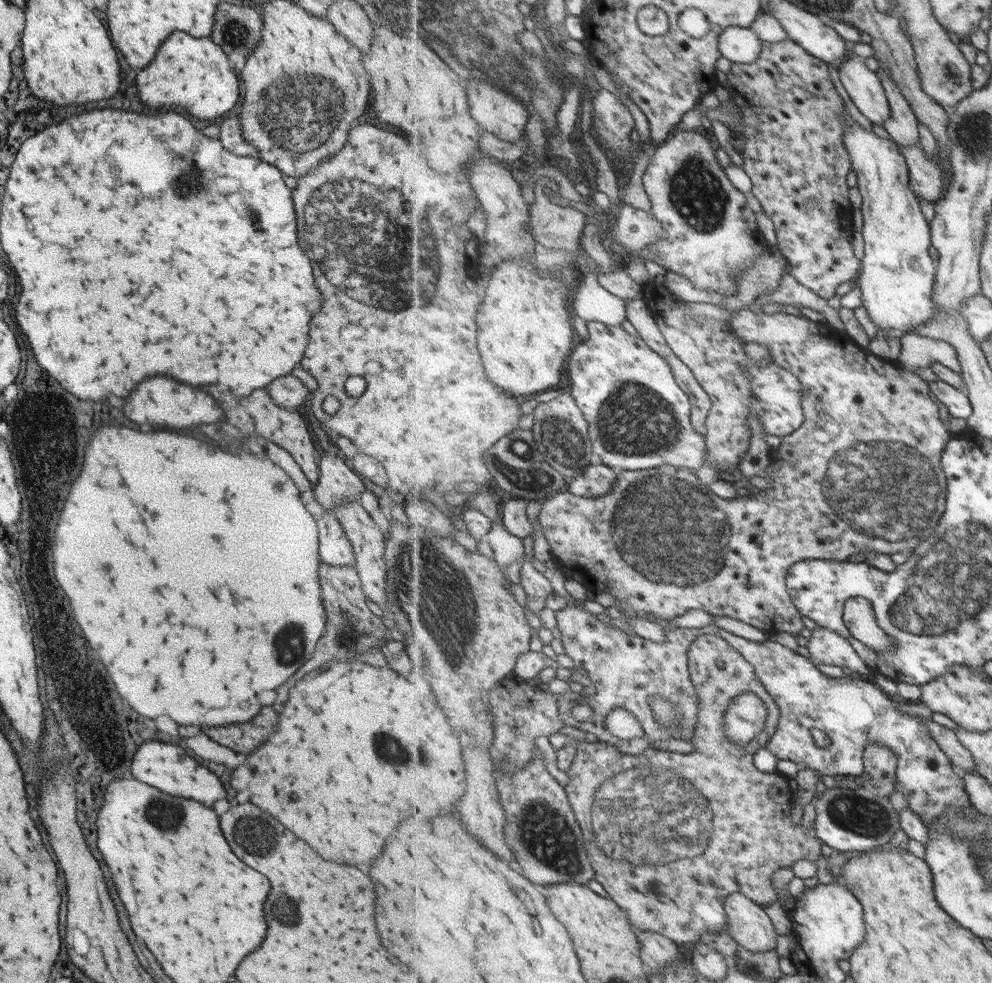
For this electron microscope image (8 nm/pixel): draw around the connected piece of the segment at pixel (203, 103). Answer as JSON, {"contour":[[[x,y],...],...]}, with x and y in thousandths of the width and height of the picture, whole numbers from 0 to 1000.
{"contour":[[[174,33],[162,43],[156,59],[136,77],[136,90],[148,108],[160,110],[182,106],[184,112],[201,122],[227,116],[241,100],[239,79],[223,49],[211,39],[193,39],[186,33]]]}

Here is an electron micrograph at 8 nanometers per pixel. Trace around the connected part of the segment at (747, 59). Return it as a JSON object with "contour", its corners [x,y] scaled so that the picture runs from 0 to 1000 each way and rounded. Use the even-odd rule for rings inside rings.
{"contour":[[[735,26],[726,35],[725,51],[738,64],[757,65],[769,51],[769,41],[756,27]]]}

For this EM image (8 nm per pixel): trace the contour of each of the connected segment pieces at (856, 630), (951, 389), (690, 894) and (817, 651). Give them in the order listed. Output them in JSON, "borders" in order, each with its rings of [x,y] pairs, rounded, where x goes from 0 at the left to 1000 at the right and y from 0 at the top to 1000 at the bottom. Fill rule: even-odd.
{"borders":[[[[872,607],[858,608],[851,621],[852,636],[856,638],[864,651],[873,655],[880,662],[903,661],[905,653],[893,645],[882,629],[881,616]]],[[[947,386],[938,389],[938,397],[956,416],[958,425],[974,427],[982,420],[978,405],[969,395]]],[[[710,645],[704,647],[702,652],[697,656],[695,663],[696,670],[696,685],[699,690],[699,694],[701,695],[701,700],[703,700],[703,706],[705,706],[705,733],[704,741],[702,742],[701,749],[697,753],[697,757],[701,760],[701,765],[695,767],[684,767],[671,765],[661,762],[654,762],[650,764],[650,766],[644,768],[638,768],[637,766],[628,766],[622,762],[622,760],[616,759],[616,757],[611,757],[611,755],[607,755],[602,753],[601,755],[594,756],[594,753],[589,753],[588,748],[589,744],[584,745],[583,743],[578,743],[578,747],[574,747],[574,757],[582,764],[582,770],[580,771],[577,780],[573,783],[572,788],[574,789],[574,796],[572,798],[572,805],[575,812],[575,817],[580,820],[580,826],[590,826],[590,828],[582,828],[582,832],[584,832],[584,839],[587,841],[587,845],[590,849],[590,865],[592,865],[592,871],[594,871],[594,879],[598,881],[598,885],[600,885],[600,893],[598,893],[601,897],[603,897],[609,906],[614,910],[615,915],[618,916],[624,922],[624,924],[628,924],[633,930],[634,939],[645,947],[657,947],[662,948],[664,950],[669,950],[671,953],[676,953],[677,957],[680,957],[684,960],[684,963],[690,965],[692,969],[697,969],[701,966],[701,962],[705,959],[706,952],[709,949],[714,949],[715,947],[734,947],[734,932],[732,925],[732,916],[733,910],[736,910],[740,907],[746,907],[752,909],[755,914],[758,914],[761,918],[765,918],[766,921],[774,921],[779,920],[779,918],[783,918],[784,907],[782,903],[780,903],[780,897],[778,894],[779,889],[783,887],[785,884],[790,884],[791,882],[799,881],[804,875],[807,874],[816,874],[819,876],[824,876],[828,872],[830,872],[830,867],[828,867],[828,861],[830,861],[830,856],[824,850],[821,840],[816,845],[811,846],[809,842],[807,842],[807,838],[801,838],[799,836],[799,822],[797,822],[797,811],[800,803],[800,798],[795,798],[795,793],[791,793],[790,789],[785,789],[785,785],[777,785],[771,786],[767,785],[767,783],[763,783],[759,778],[759,771],[761,771],[761,765],[763,763],[767,763],[767,761],[772,761],[774,759],[774,755],[776,751],[781,747],[781,744],[784,742],[784,737],[787,730],[787,723],[785,723],[785,717],[779,711],[779,708],[775,706],[775,703],[771,701],[769,695],[767,695],[764,687],[761,686],[761,681],[759,677],[740,658],[737,657],[736,653],[733,653],[732,650],[726,648],[725,646],[714,646]],[[753,704],[761,705],[761,707],[765,707],[767,711],[769,711],[769,715],[773,721],[775,721],[775,730],[771,736],[771,741],[762,749],[762,752],[759,752],[755,759],[743,759],[743,756],[740,756],[733,747],[732,744],[732,732],[731,727],[733,727],[733,723],[735,723],[735,719],[739,714],[739,711],[743,711],[743,709],[749,707]],[[654,777],[660,777],[660,779],[664,779],[665,781],[676,781],[676,783],[684,783],[684,789],[682,789],[682,796],[686,796],[684,799],[684,840],[682,838],[668,838],[664,832],[660,832],[660,840],[663,840],[663,845],[668,845],[669,842],[684,842],[684,848],[680,848],[680,850],[684,850],[684,855],[672,855],[669,861],[666,861],[668,857],[664,855],[664,852],[656,852],[658,857],[650,857],[650,852],[648,850],[652,850],[652,848],[648,848],[650,844],[660,844],[660,840],[633,840],[630,842],[629,840],[624,840],[624,836],[622,834],[626,834],[626,827],[621,826],[619,824],[611,824],[605,820],[605,816],[603,812],[603,802],[611,798],[612,800],[616,799],[616,793],[620,789],[620,787],[624,787],[628,785],[628,783],[636,783],[636,781],[640,781],[641,779],[654,779]]],[[[824,637],[811,655],[817,664],[817,671],[820,671],[824,678],[826,675],[853,678],[870,688],[878,687],[882,684],[866,667],[866,664],[860,659],[856,651],[837,639]]]]}

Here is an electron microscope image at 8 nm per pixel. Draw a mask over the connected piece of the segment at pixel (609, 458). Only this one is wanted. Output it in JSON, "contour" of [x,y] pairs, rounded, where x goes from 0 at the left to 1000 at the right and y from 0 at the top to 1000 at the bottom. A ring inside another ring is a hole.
{"contour":[[[593,327],[593,333],[595,339],[576,360],[573,383],[577,385],[575,400],[593,427],[594,447],[602,469],[622,479],[650,480],[678,473],[703,480],[713,474],[721,478],[723,488],[752,488],[743,472],[726,476],[714,470],[712,447],[697,431],[696,403],[684,393],[670,364],[657,356],[648,343],[641,344],[626,332]]]}

